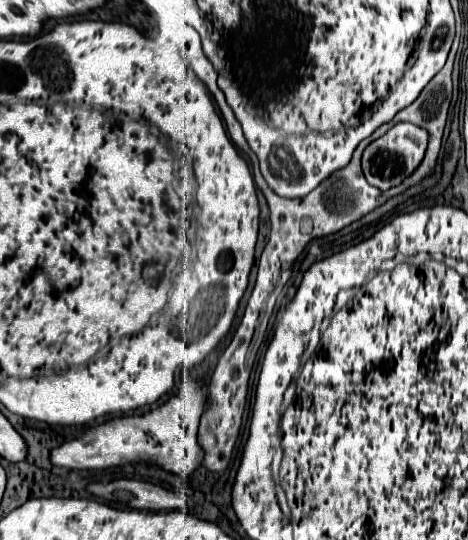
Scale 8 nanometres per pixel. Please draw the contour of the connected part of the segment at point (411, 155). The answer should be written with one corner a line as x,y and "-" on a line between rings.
398,122
396,126
392,126
382,138
370,142
364,148
362,172
368,180
368,184
372,184
380,190
388,190
392,186
398,186
420,164
420,160
424,158
424,152
426,152
426,144
428,144
426,130
412,126
412,124
406,124
406,122

